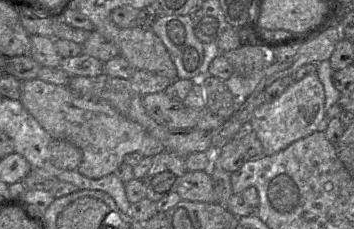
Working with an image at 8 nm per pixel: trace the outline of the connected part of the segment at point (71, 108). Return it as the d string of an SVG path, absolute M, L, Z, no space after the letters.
M38 78L22 81L20 102L53 140L68 141L81 150L82 161L77 171L87 178L99 179L114 173L127 154L137 152L153 157L165 151L158 139L110 104L82 98L68 86L55 85Z

